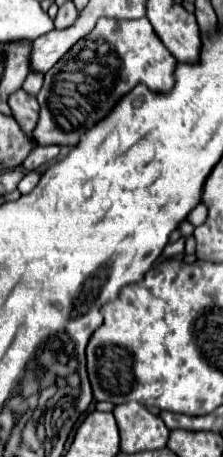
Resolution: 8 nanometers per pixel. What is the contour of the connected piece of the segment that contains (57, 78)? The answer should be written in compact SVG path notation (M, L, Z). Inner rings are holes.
M100 18L96 28L86 38L82 38L72 50L68 50L68 54L44 74L44 86L38 94L40 122L32 132L34 142L40 146L76 146L80 142L80 136L86 134L86 130L90 130L94 124L104 120L112 112L114 104L136 84L146 84L154 92L170 92L174 88L174 66L178 66L178 60L162 44L148 18L120 22L112 18Z

